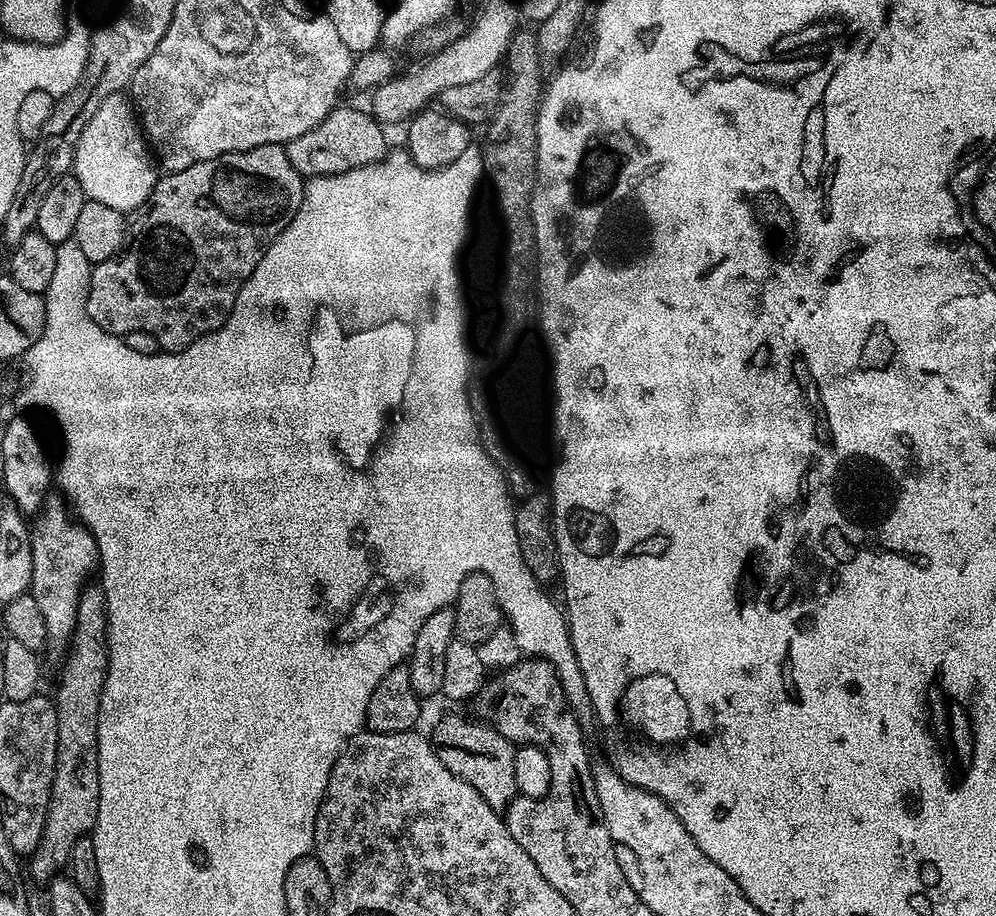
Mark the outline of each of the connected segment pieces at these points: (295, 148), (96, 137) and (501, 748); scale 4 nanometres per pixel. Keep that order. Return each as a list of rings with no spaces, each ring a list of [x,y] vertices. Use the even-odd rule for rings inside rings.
[[[344,107],[333,108],[330,115],[314,126],[314,130],[298,134],[298,138],[287,144],[290,162],[301,176],[336,176],[340,172],[349,172],[367,164],[378,164],[389,151],[390,145],[384,137],[385,129],[371,111]]]
[[[127,95],[107,96],[94,110],[94,118],[86,122],[86,130],[78,138],[74,175],[87,199],[114,206],[119,212],[131,213],[148,201],[158,179],[158,168]]]
[[[464,716],[442,717],[433,726],[432,732],[430,731],[430,739],[442,766],[446,766],[446,770],[450,770],[450,774],[454,774],[458,778],[462,778],[462,782],[474,786],[474,790],[478,790],[478,794],[482,794],[482,798],[486,798],[486,806],[490,806],[495,812],[507,813],[508,807],[513,804],[518,796],[514,782],[514,754],[517,745],[502,734],[498,734],[498,730],[493,728],[491,723],[479,724],[478,721],[467,720]]]

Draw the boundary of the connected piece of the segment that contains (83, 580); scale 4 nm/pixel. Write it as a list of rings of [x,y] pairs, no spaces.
[[[49,495],[45,499],[43,508],[35,517],[35,520],[37,519],[36,526],[34,522],[34,527],[30,532],[32,537],[32,587],[30,594],[34,598],[34,602],[38,602],[38,610],[42,610],[42,622],[48,631],[49,641],[61,640],[61,642],[64,642],[71,637],[76,625],[80,593],[89,583],[88,575],[97,571],[98,553],[96,551],[96,540],[91,532],[83,524],[73,519],[65,501],[59,495],[56,495],[57,497],[55,495]]]

